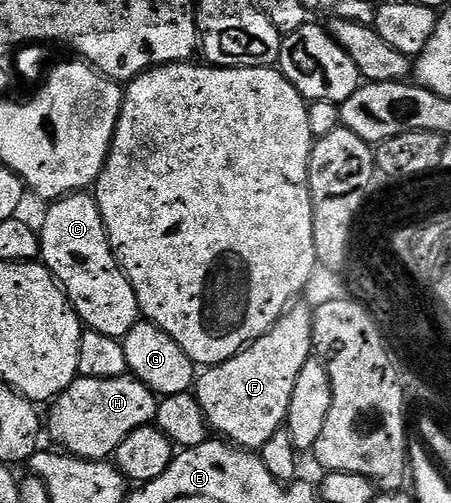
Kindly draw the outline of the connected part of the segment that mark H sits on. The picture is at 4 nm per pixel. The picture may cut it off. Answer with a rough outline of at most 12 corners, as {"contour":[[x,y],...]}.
{"contour":[[77,376],[46,434],[71,457],[108,460],[155,423],[156,393],[131,376]]}

